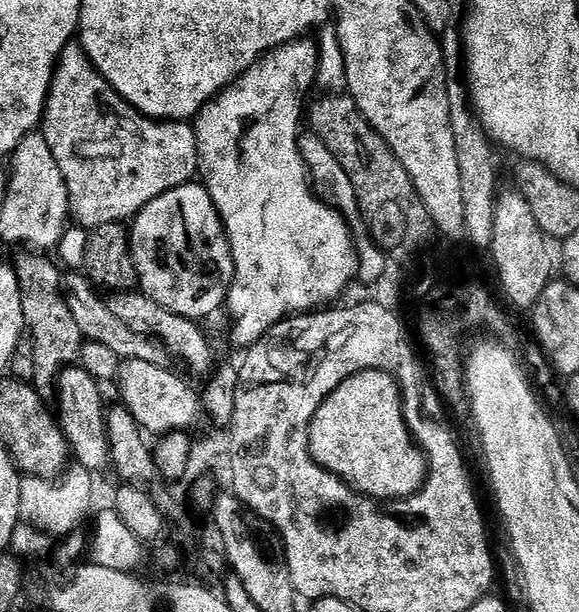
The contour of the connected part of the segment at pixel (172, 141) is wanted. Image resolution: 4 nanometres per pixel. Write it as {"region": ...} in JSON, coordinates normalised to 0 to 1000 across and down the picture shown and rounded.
{"region":[[[135,72],[114,75],[100,93],[69,214],[81,225],[83,240],[109,283],[109,294],[121,315],[121,350],[136,371],[216,364],[237,353],[263,327],[283,320],[283,314],[333,296],[344,279],[344,242],[333,204],[323,198],[283,199],[254,193],[233,173],[223,173],[190,142],[183,126],[155,103],[154,92]]]}

